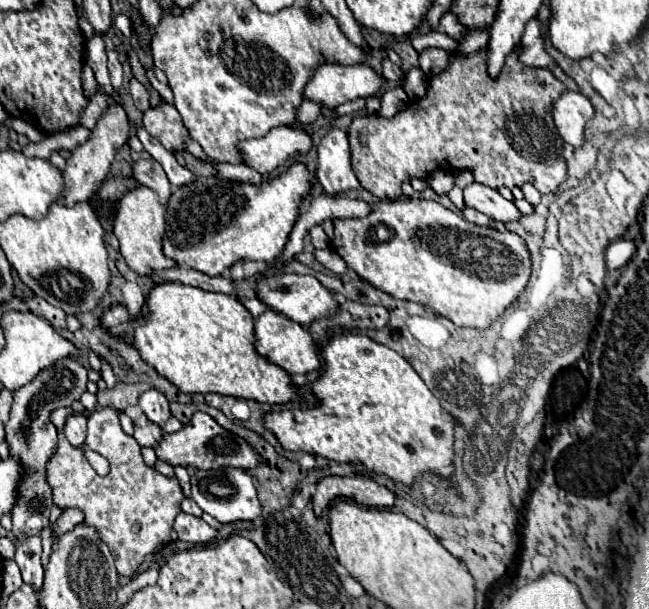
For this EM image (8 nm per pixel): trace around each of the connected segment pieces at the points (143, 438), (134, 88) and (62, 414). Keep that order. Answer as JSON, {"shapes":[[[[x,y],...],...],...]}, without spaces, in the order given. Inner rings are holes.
{"shapes":[[[[140,415],[136,421],[134,421],[134,439],[138,441],[140,447],[154,447],[160,439],[162,439],[162,429],[160,425],[148,421],[148,417]]],[[[132,77],[130,79],[130,95],[132,95],[132,99],[134,99],[134,105],[140,109],[140,111],[144,111],[144,109],[148,109],[148,101],[150,101],[150,95],[148,95],[148,91],[146,91],[146,87],[136,79],[136,77]]],[[[70,407],[70,409],[56,409],[56,413],[52,413],[52,421],[56,421],[56,427],[62,431],[64,429],[64,425],[66,425],[66,419],[70,417],[70,415],[74,415],[74,413],[84,413],[82,409],[74,409],[74,407]]]]}

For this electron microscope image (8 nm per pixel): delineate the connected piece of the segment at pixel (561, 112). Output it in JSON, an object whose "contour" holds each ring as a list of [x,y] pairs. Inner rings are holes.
{"contour":[[[564,91],[554,101],[552,115],[562,141],[572,147],[580,147],[584,143],[584,125],[594,115],[588,97],[578,91]]]}

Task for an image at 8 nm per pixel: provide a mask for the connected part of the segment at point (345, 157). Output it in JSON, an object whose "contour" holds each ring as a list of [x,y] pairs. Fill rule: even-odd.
{"contour":[[[332,127],[318,143],[318,169],[316,177],[328,195],[356,189],[360,183],[350,167],[348,135],[340,127]]]}

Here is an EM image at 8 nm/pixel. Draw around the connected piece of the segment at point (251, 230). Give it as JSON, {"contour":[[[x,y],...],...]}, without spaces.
{"contour":[[[292,163],[284,175],[262,181],[260,185],[228,181],[218,175],[196,177],[192,183],[174,189],[170,201],[166,203],[166,235],[162,251],[166,257],[176,261],[176,265],[184,263],[188,269],[196,269],[210,277],[224,275],[236,261],[274,261],[286,247],[286,241],[292,233],[294,223],[298,221],[300,207],[312,189],[312,171],[302,163]]]}

